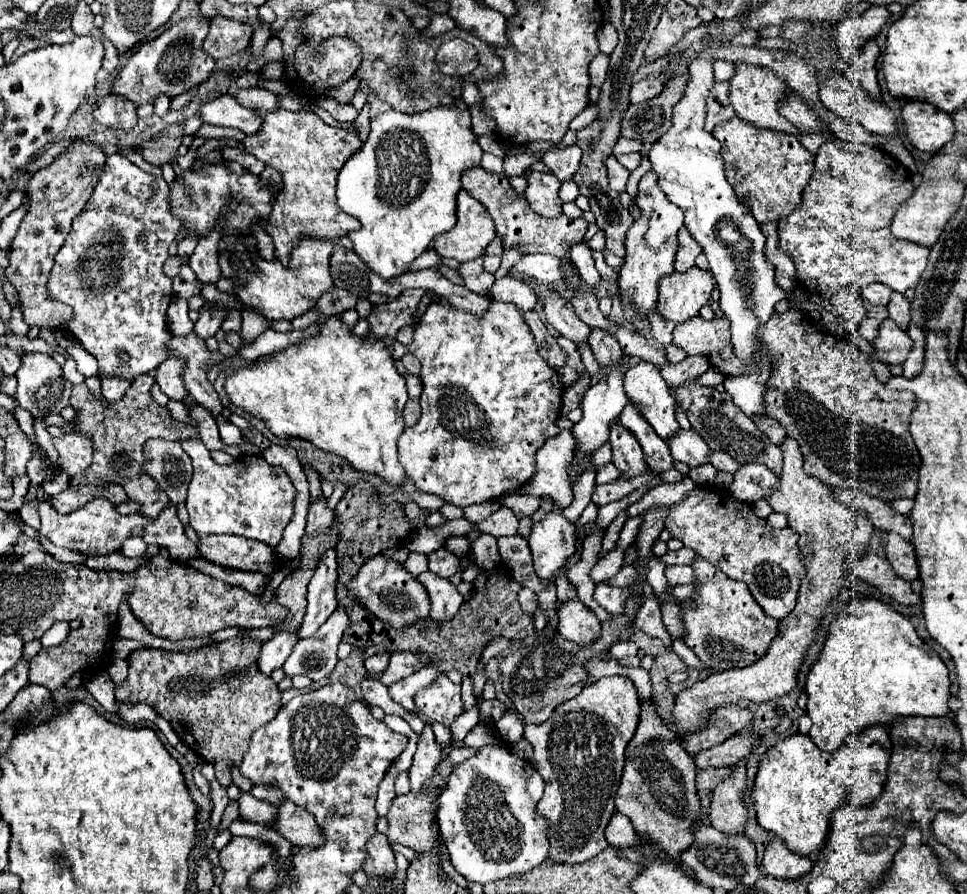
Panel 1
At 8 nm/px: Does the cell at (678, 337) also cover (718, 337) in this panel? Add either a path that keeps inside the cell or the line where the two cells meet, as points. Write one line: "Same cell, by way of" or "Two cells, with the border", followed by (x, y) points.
Same cell, by way of (698, 338)

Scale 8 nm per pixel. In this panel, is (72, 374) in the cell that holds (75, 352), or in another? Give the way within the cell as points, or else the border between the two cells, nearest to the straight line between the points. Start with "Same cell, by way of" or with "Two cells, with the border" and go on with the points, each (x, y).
Two cells, with the border (69, 357), (75, 360), (75, 362), (77, 363), (77, 368), (81, 371), (81, 374), (83, 374), (83, 376), (85, 376), (86, 378)

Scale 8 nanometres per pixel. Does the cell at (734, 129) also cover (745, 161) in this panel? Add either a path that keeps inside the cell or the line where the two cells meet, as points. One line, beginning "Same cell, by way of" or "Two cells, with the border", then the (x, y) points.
Same cell, by way of (743, 146)

